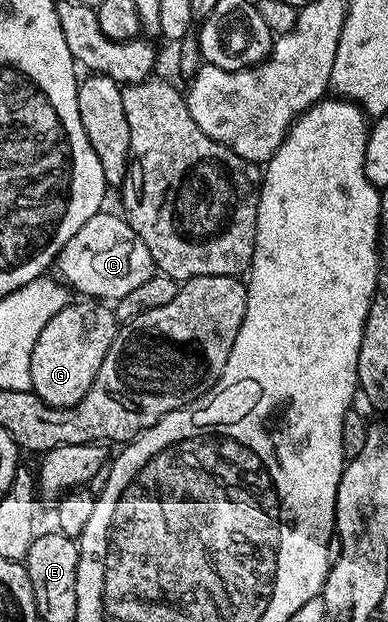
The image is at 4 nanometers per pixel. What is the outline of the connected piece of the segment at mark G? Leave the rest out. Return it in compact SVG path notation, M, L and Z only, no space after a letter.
M100 300L69 301L68 306L38 332L38 340L34 340L34 352L30 352L32 393L54 408L78 404L78 400L90 392L90 384L94 384L94 376L98 376L98 368L102 368L102 360L106 360L106 352L110 352L110 344L114 344L117 329L116 311L111 305Z

